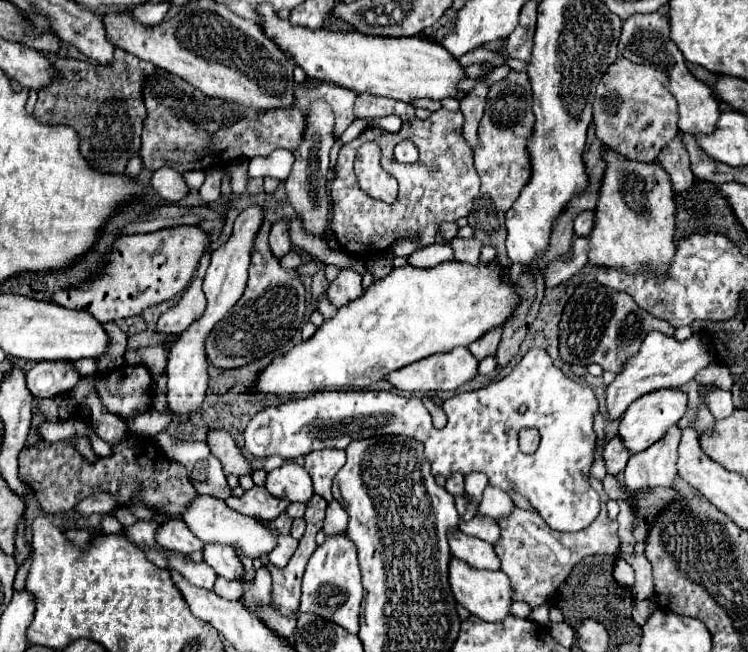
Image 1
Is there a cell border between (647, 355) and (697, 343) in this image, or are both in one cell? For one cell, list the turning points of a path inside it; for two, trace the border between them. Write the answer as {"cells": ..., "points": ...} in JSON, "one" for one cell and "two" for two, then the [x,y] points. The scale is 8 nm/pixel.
{"cells":"one","points":[[676,348],[689,350]]}

